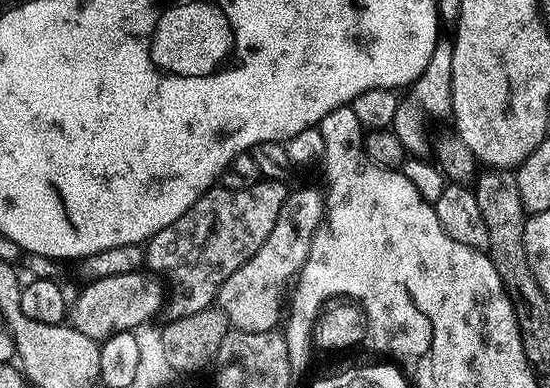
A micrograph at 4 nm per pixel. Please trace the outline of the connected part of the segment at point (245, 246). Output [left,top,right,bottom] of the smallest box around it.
[145,179,289,319]

